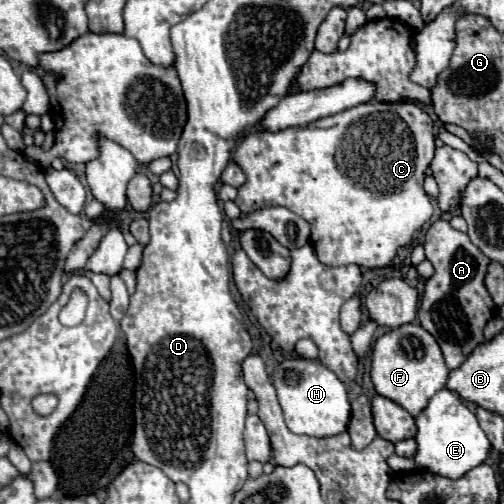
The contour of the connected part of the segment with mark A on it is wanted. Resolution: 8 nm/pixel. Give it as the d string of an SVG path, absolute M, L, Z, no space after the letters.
M438 220L428 228L424 248L426 258L434 264L436 272L426 282L418 320L422 328L428 330L440 344L448 368L456 370L476 346L484 344L484 326L496 316L498 310L484 284L488 264L492 260L484 256L482 250L474 246L464 232L452 228L448 220Z

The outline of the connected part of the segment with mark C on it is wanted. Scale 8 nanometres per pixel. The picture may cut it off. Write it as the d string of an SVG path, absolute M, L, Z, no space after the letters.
M368 102L368 104L358 104L350 110L344 110L340 114L328 116L326 120L320 120L316 124L308 124L308 126L294 126L294 128L286 128L280 132L270 132L270 130L262 130L262 132L254 132L248 134L236 148L234 152L234 162L240 164L240 168L244 168L246 172L246 184L238 188L238 198L236 198L236 206L244 212L256 212L258 208L268 208L268 206L284 206L288 210L292 210L294 214L302 216L304 220L310 222L312 226L312 246L316 250L316 256L322 264L326 266L344 266L344 264L358 264L360 268L382 268L388 266L392 262L392 258L396 256L396 250L402 246L408 246L412 242L414 232L418 232L432 216L432 204L422 188L424 182L424 172L432 162L434 156L434 134L432 134L432 118L428 116L428 112L418 104L418 102Z

